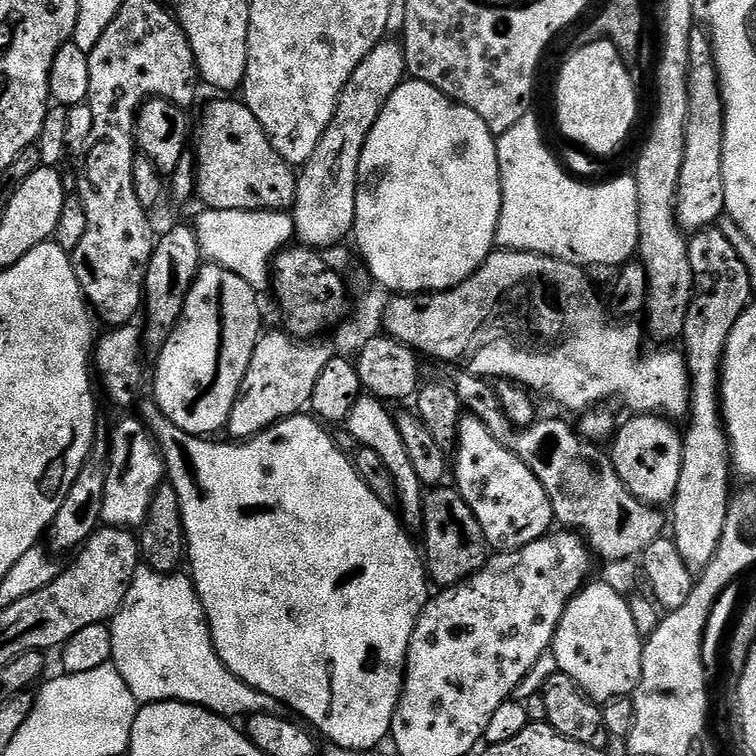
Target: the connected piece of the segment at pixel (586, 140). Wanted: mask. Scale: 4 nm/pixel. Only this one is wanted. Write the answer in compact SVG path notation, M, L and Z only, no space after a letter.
M608 40L585 44L577 49L561 66L560 77L556 80L556 120L566 139L581 144L586 151L596 156L608 156L623 146L624 139L631 134L636 124L636 84L628 73L631 72L629 65L622 62L618 50L614 50Z

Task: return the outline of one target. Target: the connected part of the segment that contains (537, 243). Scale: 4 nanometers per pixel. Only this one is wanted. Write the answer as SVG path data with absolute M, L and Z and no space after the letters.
M529 114L499 133L496 149L502 186L502 210L495 247L509 252L537 252L571 264L612 268L637 255L638 186L635 175L605 184L583 184L560 169L544 145L540 124Z

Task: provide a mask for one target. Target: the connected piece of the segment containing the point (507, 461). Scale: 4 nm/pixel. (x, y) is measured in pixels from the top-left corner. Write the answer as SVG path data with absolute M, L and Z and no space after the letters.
M465 415L461 419L454 451L454 487L462 494L466 506L474 510L474 518L478 518L478 526L482 526L489 549L513 552L553 531L550 498L546 498L542 482L534 478L534 470L515 456L511 448L502 446L476 416Z

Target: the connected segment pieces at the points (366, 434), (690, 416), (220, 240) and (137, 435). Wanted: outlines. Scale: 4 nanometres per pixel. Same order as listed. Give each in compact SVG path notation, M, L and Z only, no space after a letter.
M361 394L354 402L346 421L346 430L362 446L370 446L370 450L378 453L378 458L386 462L386 470L390 470L390 478L396 491L398 515L407 531L419 533L424 527L424 494L425 485L421 484L410 457L406 454L406 445L402 442L402 434L398 434L396 416L391 412L389 405L371 394Z
M720 226L699 228L688 236L688 253L690 254L690 270L694 270L694 284L692 297L686 310L684 319L684 335L682 337L682 351L684 365L688 368L688 401L686 421L688 429L683 429L682 439L682 470L678 474L676 495L670 501L670 536L676 541L678 554L682 554L682 562L694 574L703 573L720 545L722 530L726 526L728 513L728 472L730 476L730 453L728 440L724 430L724 421L720 414L720 374L724 358L724 346L728 340L730 330L744 309L748 307L752 296L752 276L744 265L738 249L732 245L732 240L720 229Z
M209 208L201 211L201 216L194 221L200 255L209 264L217 264L242 278L250 287L263 290L270 284L270 261L276 253L289 247L296 234L296 224L292 220L291 211L282 212L251 212L250 210L214 210Z
M143 419L118 421L116 429L110 435L108 446L103 523L109 528L139 529L147 517L157 490L165 480L163 459Z

